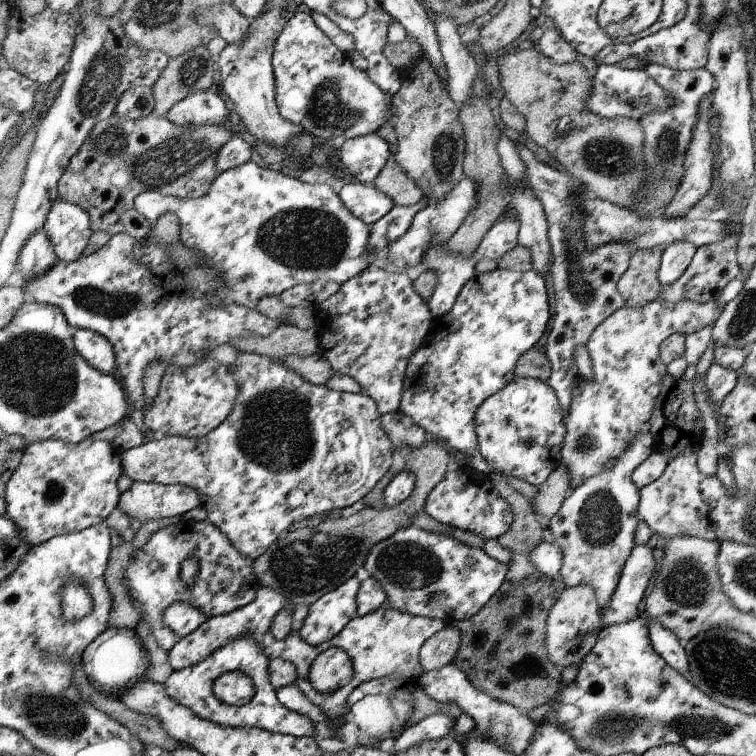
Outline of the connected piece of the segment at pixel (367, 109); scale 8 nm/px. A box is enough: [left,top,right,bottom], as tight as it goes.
[272,8,394,139]

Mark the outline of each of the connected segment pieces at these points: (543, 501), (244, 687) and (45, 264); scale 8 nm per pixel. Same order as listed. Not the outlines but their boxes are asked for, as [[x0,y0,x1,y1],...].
[[531,465,570,519],[213,668,255,705],[18,229,58,282]]

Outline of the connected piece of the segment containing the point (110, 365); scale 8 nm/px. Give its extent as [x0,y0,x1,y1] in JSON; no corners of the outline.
[74,329,114,375]

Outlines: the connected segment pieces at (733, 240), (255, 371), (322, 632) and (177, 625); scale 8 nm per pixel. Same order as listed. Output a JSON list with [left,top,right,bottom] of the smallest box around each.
[[658,233,741,303],[122,352,394,560],[302,576,361,646],[163,603,206,638]]

